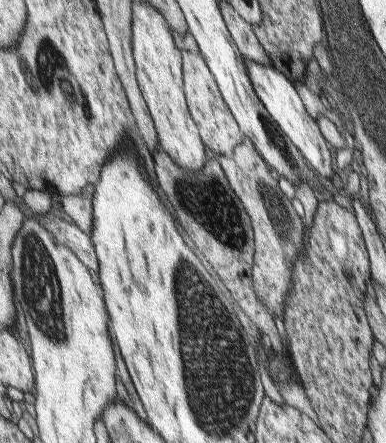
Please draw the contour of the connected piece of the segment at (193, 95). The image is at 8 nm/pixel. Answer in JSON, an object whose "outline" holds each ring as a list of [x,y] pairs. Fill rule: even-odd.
{"outline":[[[182,51],[181,59],[184,98],[204,147],[211,155],[230,156],[234,147],[244,138],[242,131],[225,105],[215,80],[200,54]]]}

